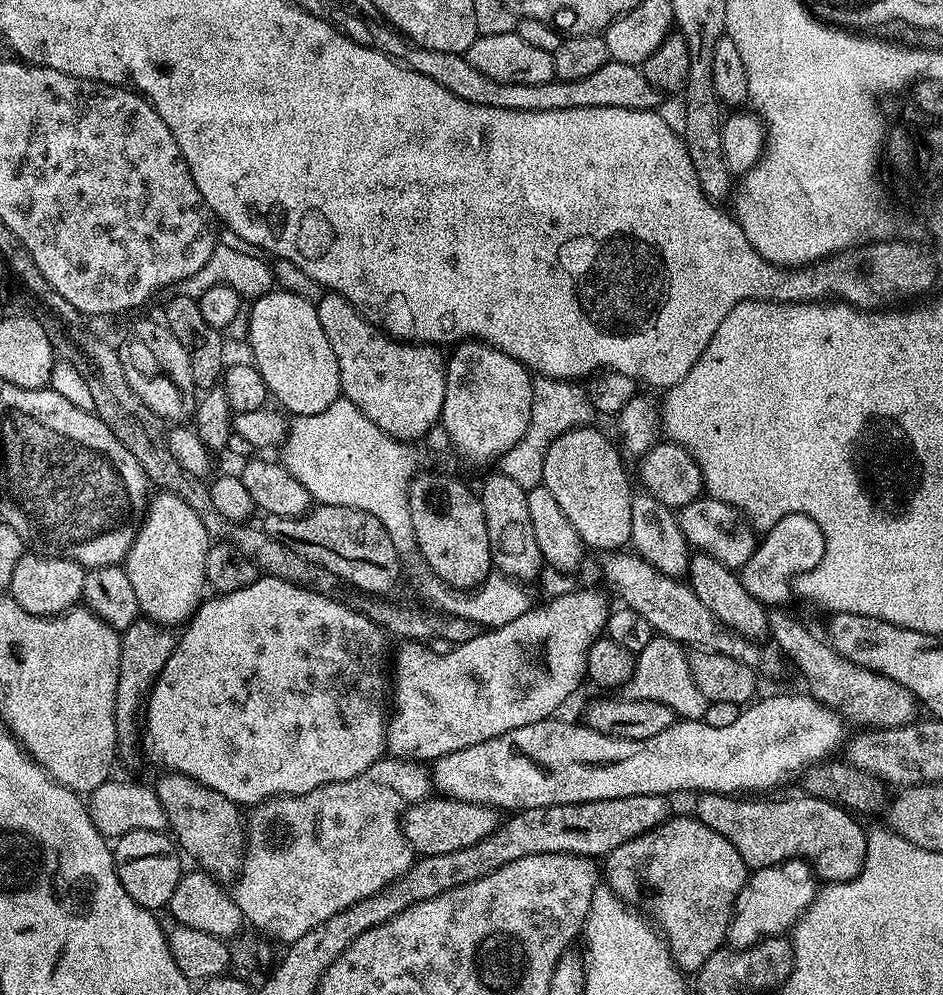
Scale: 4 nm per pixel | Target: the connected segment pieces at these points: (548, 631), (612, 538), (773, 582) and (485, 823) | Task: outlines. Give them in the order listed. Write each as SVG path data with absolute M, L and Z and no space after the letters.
M581 588L579 590L573 590L570 593L565 593L562 596L554 596L545 599L545 604L537 603L535 606L528 608L526 614L522 614L522 618L514 618L514 622L506 622L506 626L498 628L498 644L500 644L498 650L500 650L502 654L500 654L500 658L498 658L500 664L496 666L496 668L498 668L498 674L495 674L496 682L490 686L490 688L494 690L494 692L490 692L492 698L490 698L490 702L482 702L482 708L484 708L484 710L480 710L478 694L476 694L475 691L472 691L472 694L464 700L462 710L436 710L436 702L424 702L424 686L414 686L414 682L416 682L414 678L412 678L412 684L410 684L410 680L408 680L406 674L404 674L404 704L402 704L402 718L398 718L398 720L389 719L388 735L386 737L387 751L391 753L393 757L402 760L435 762L443 758L446 754L454 754L454 750L466 750L466 746L478 746L478 742L486 742L490 738L498 738L498 734L506 734L510 730L518 730L518 726L530 726L534 722L542 722L543 720L555 717L557 713L559 713L556 711L575 694L576 687L578 687L583 680L586 680L586 673L588 671L586 658L588 657L588 651L592 645L595 645L597 641L605 635L604 627L608 621L608 614L610 611L610 604L604 601L602 593L591 592L588 588L582 589L581 592L580 590Z
M594 427L572 428L550 442L542 466L542 486L554 494L562 514L570 518L570 524L589 549L617 551L630 541L632 484L620 457L621 449Z
M788 514L765 531L750 561L739 571L740 580L754 599L765 606L783 605L792 596L795 580L817 566L825 554L825 538L812 518Z
M443 794L411 804L402 817L404 837L417 857L454 854L454 850L466 850L474 846L474 842L482 842L482 838L494 834L501 823L502 816L497 809L487 804L453 800Z

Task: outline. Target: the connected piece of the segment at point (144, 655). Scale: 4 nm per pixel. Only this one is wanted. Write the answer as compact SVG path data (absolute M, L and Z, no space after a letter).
M141 618L120 632L120 657L118 658L118 694L114 702L116 711L116 742L121 757L138 752L138 717L145 707L162 666L176 649L178 636L167 624Z

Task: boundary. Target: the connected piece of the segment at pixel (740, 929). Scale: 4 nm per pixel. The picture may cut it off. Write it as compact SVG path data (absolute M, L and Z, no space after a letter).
M782 860L765 868L757 868L736 896L732 917L728 920L727 943L733 949L743 950L769 940L771 936L784 936L796 921L807 912L818 891L813 865L807 860Z

